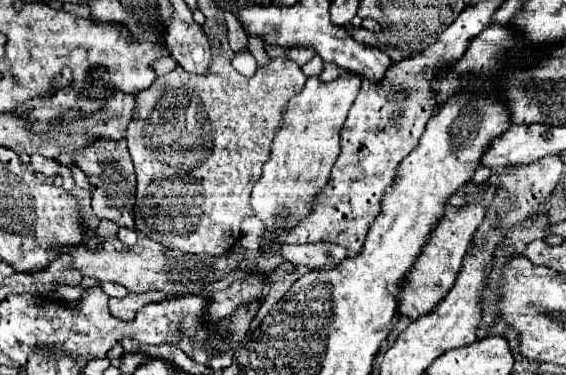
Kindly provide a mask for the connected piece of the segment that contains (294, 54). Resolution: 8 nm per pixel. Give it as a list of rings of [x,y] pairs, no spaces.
[[[300,47],[300,49],[286,49],[284,53],[286,53],[288,59],[296,61],[298,65],[306,65],[314,57],[314,51],[312,49],[304,49],[304,47]]]

